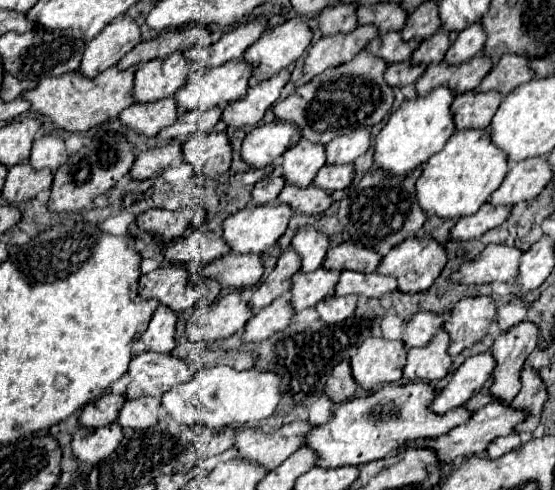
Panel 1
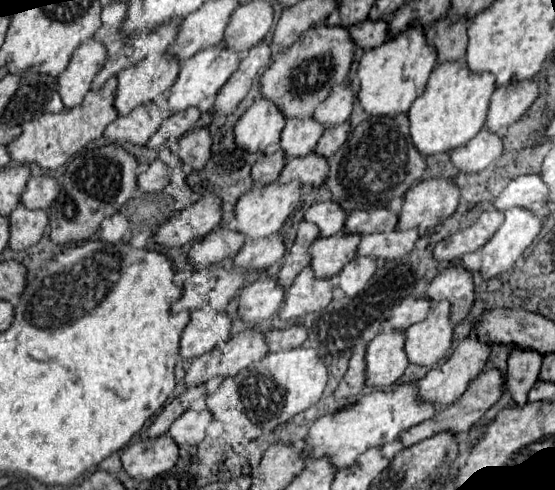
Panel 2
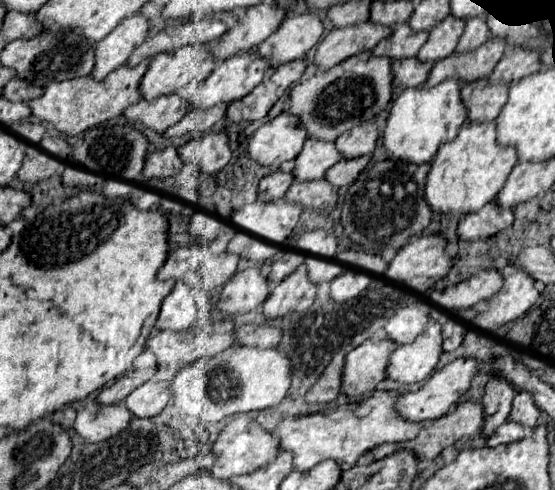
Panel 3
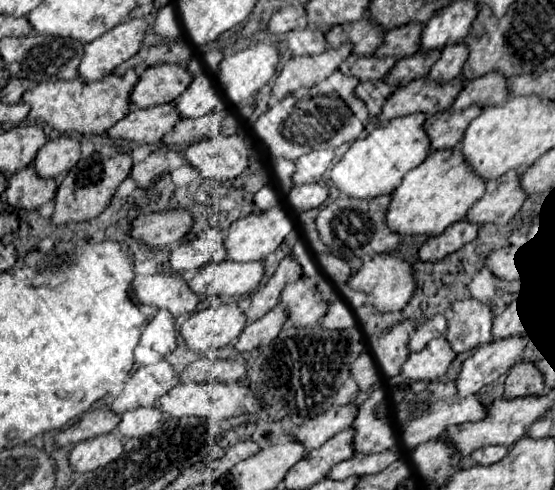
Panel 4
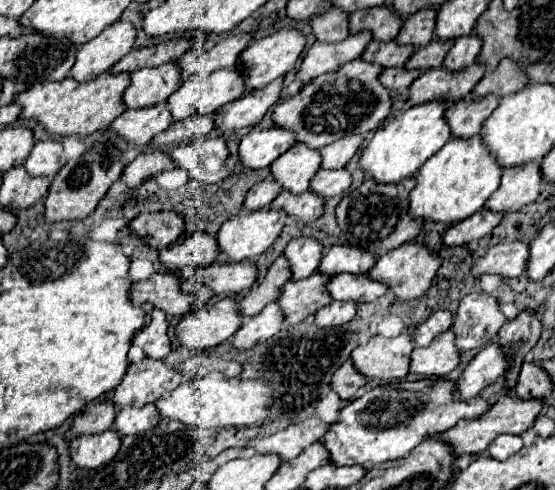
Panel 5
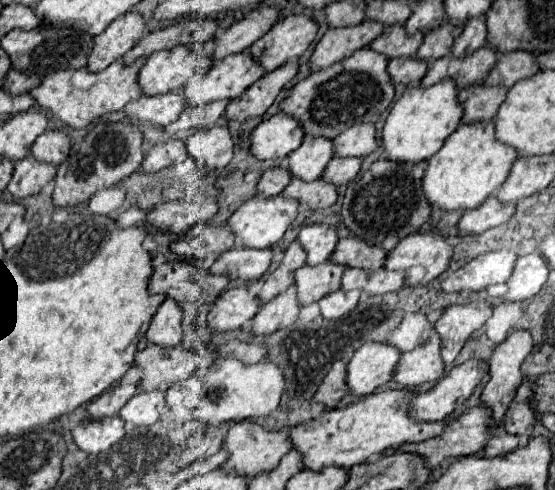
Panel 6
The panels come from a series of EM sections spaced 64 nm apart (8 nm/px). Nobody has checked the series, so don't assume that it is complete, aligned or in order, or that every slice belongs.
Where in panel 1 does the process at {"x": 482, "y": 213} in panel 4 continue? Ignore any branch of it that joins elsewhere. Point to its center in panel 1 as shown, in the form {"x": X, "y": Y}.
{"x": 525, "y": 180}

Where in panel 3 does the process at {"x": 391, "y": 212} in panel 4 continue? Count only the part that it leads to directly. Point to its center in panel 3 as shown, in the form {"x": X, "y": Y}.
{"x": 467, "y": 175}

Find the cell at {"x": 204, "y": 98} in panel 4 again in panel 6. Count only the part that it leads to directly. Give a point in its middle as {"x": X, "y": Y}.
{"x": 228, "y": 79}

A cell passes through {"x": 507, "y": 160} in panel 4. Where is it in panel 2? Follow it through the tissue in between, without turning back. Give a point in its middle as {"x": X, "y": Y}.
{"x": 512, "y": 38}

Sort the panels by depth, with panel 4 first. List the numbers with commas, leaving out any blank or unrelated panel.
4, 5, 1, 6, 3, 2

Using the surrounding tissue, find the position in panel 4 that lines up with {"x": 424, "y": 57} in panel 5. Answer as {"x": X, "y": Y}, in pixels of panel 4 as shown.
{"x": 412, "y": 63}

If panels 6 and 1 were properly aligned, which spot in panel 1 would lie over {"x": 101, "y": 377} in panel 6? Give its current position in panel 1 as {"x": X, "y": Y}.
{"x": 101, "y": 377}

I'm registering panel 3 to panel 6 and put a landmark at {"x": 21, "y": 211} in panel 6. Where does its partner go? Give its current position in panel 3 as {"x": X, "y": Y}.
{"x": 25, "y": 202}

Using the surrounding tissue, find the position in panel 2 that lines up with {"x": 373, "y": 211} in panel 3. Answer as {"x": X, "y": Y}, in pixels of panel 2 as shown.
{"x": 364, "y": 179}

